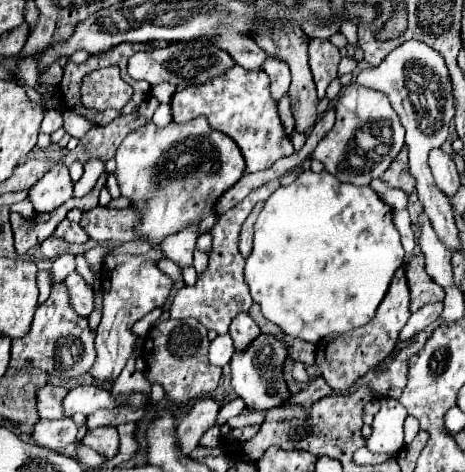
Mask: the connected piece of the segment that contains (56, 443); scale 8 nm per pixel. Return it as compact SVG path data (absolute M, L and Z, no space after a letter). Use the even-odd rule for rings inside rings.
M70 417L58 419L58 421L40 419L32 433L32 437L38 445L54 449L54 451L60 451L62 447L74 443L76 435L78 435L78 427Z

